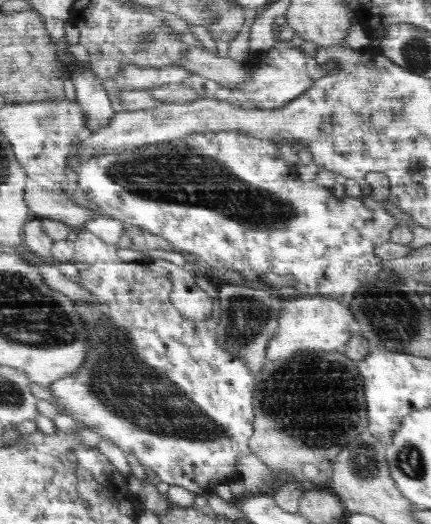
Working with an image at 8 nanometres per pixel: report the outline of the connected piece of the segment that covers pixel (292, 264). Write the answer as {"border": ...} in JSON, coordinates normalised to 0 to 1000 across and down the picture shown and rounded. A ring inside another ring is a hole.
{"border":[[[543,250],[448,254],[418,265],[339,275],[311,286],[218,296],[209,303],[186,303],[186,311],[174,315],[179,309],[179,281],[181,277],[167,281],[167,292],[151,305],[153,315],[172,321],[176,336],[181,336],[181,357],[237,406],[278,420],[290,431],[316,431],[334,435],[348,445],[374,448],[399,466],[406,479],[425,481],[427,485],[436,483],[457,502],[471,498],[483,502],[487,510],[515,508],[534,513],[534,517],[552,517],[573,532],[596,534],[606,542],[617,544],[626,553],[640,553],[643,548],[659,544],[664,548],[684,548],[696,555],[694,563],[701,565],[745,563],[780,569],[798,584],[814,576],[838,542],[863,532],[907,532],[905,521],[886,511],[886,494],[868,485],[868,475],[875,468],[905,462],[907,441],[928,426],[935,412],[905,408],[886,387],[877,387],[858,372],[831,378],[800,372],[794,380],[784,380],[775,374],[768,361],[735,355],[729,345],[701,349],[701,344],[689,336],[684,319],[659,305],[647,277],[631,271],[631,267],[622,267],[622,263],[575,260],[575,256]]]}

